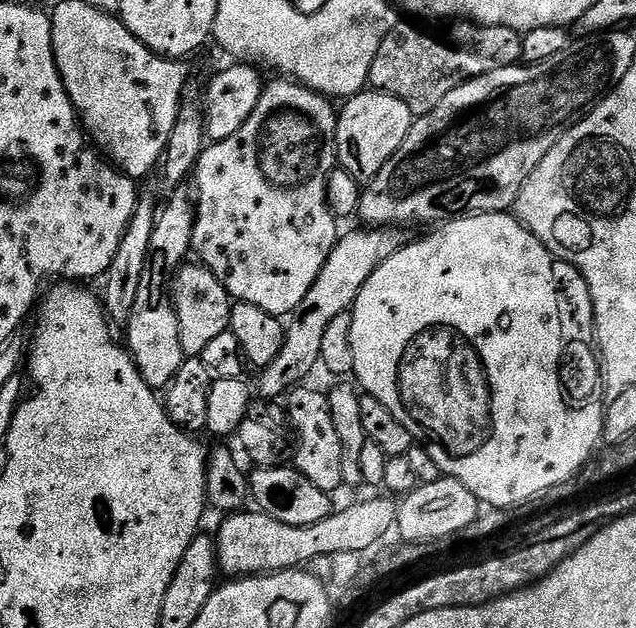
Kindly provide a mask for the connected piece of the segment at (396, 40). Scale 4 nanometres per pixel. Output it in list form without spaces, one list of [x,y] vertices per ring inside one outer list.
[[[399,24],[379,44],[379,52],[369,69],[369,86],[375,90],[381,90],[384,94],[399,96],[407,108],[415,116],[431,112],[462,82],[483,76],[487,72],[495,72],[499,68],[518,65],[521,57],[521,34],[506,26],[479,26],[476,24],[453,24],[446,34],[428,34],[417,26],[405,26]]]

